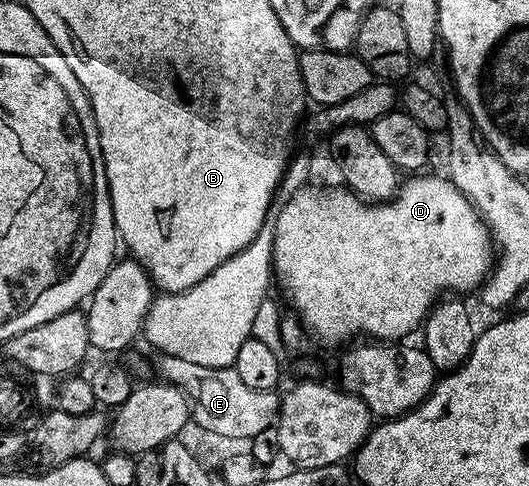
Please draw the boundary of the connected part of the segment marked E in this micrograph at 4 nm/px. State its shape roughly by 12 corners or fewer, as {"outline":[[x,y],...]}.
{"outline":[[158,354],[155,371],[189,399],[191,419],[221,439],[274,426],[277,391],[231,367]]}

